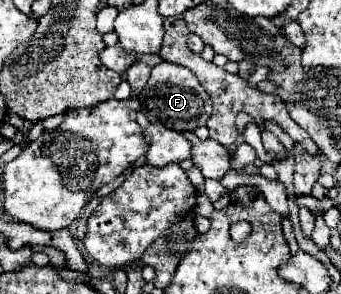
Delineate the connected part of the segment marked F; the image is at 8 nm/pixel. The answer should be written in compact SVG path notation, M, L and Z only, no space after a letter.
M162 61L152 69L152 75L140 95L142 113L148 117L154 125L164 125L168 129L186 133L196 131L198 127L206 125L212 115L212 97L206 93L206 89L200 85L196 75L188 71L188 67Z

